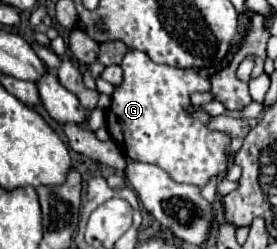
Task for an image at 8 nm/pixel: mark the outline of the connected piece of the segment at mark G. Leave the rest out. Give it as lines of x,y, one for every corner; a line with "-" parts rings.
129,50
121,62
123,68
123,82
115,88
111,106
105,110
107,114
107,130
113,136
113,140
119,144
125,156
149,162
159,168
163,168
175,182
179,184
195,184
203,186
211,176
221,177
227,171
230,157
223,154
223,150
229,146
231,138
223,132
211,132
207,130
209,114
203,110
197,110
191,118
187,118
185,108
189,104
191,92
207,92
209,80
193,68
171,68
167,64
155,64
145,52

